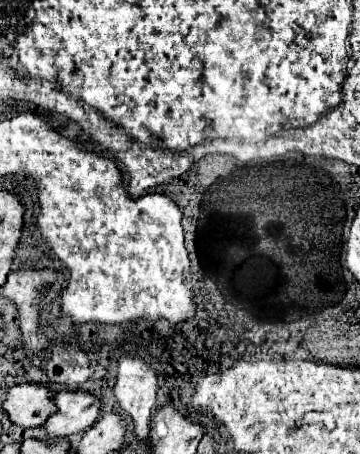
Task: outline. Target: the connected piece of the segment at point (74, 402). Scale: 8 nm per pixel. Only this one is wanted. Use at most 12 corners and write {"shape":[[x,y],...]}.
{"shape":[[84,390],[54,396],[58,412],[44,424],[50,438],[88,430],[100,398]]}

